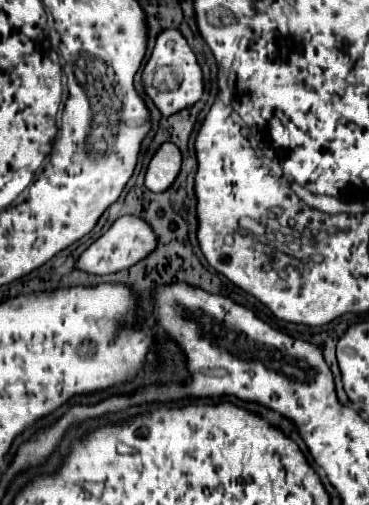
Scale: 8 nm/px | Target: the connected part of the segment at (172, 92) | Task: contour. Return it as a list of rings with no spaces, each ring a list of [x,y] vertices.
[[[163,30],[157,36],[153,54],[143,70],[141,80],[145,82],[145,92],[149,98],[155,102],[155,106],[161,110],[163,116],[173,116],[195,102],[201,100],[203,96],[203,72],[197,62],[197,56],[189,48],[185,36],[179,30]]]

